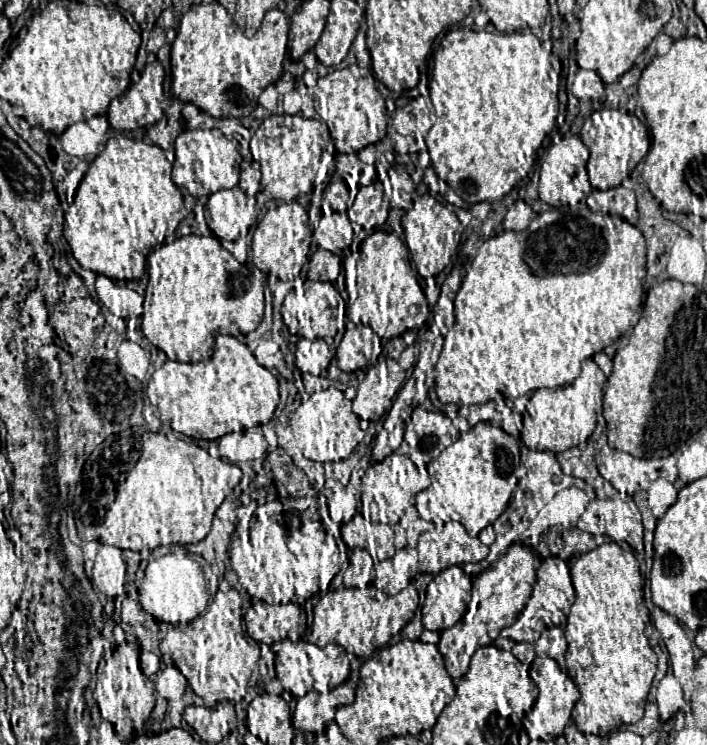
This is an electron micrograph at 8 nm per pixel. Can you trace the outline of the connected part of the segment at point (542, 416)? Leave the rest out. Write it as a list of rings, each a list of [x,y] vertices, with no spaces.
[[[586,359],[582,363],[582,373],[570,385],[556,389],[538,389],[526,406],[523,417],[523,429],[520,433],[522,443],[531,450],[564,452],[570,447],[584,443],[596,427],[597,413],[602,413],[602,385],[606,376],[602,369]]]

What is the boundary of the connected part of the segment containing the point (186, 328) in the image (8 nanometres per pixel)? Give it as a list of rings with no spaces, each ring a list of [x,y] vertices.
[[[186,235],[156,247],[148,257],[148,277],[142,331],[172,361],[208,359],[216,333],[246,335],[262,321],[262,275],[254,271],[250,275],[242,273],[240,263],[214,235]]]

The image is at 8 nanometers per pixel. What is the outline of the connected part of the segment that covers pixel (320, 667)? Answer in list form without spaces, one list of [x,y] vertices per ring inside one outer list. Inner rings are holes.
[[[282,639],[280,641],[280,651],[276,655],[276,675],[286,691],[290,691],[296,697],[302,697],[308,693],[308,689],[318,689],[320,685],[332,689],[340,683],[344,683],[350,675],[350,663],[342,647],[328,643],[326,649],[308,643],[308,641],[290,641]]]

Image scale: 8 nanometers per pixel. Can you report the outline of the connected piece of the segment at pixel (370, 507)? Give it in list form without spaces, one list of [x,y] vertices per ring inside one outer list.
[[[390,453],[382,461],[372,463],[368,467],[366,475],[362,477],[362,495],[360,495],[362,511],[370,511],[370,519],[374,523],[394,525],[404,515],[404,511],[410,505],[412,497],[422,489],[426,489],[426,481],[418,473],[414,463],[408,457],[400,455],[400,453]]]

